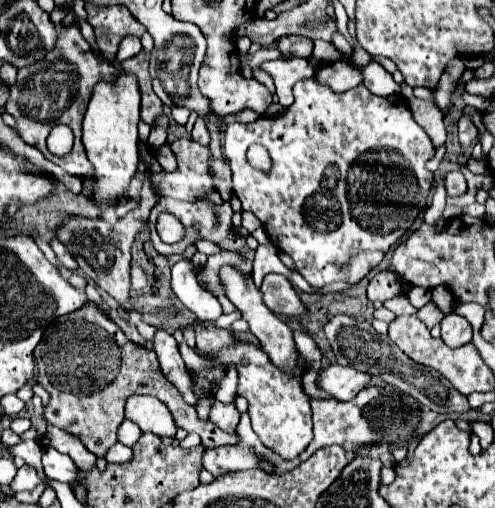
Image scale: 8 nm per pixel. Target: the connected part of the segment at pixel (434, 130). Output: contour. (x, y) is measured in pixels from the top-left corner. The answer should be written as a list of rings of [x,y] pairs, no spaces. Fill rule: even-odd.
[[[429,98],[429,100],[409,100],[409,108],[413,112],[415,122],[421,124],[425,128],[425,132],[429,134],[429,138],[433,140],[435,148],[445,144],[447,132],[445,132],[445,124],[443,124],[443,114],[433,104],[433,98]]]

